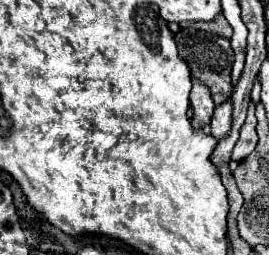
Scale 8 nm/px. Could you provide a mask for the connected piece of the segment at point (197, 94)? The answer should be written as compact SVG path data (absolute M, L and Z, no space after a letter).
M193 78L193 90L191 90L191 106L195 110L193 126L195 128L207 128L211 114L215 110L215 102L211 98L211 92L205 84L201 84L197 78Z

